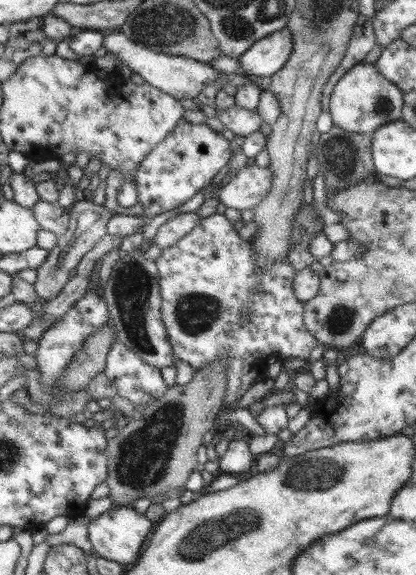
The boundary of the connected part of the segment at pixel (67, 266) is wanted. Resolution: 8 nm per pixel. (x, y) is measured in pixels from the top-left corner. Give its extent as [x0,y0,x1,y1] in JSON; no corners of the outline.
[33,199,113,301]

